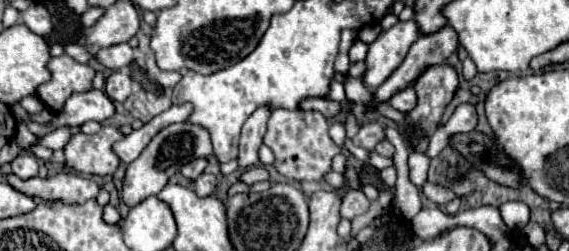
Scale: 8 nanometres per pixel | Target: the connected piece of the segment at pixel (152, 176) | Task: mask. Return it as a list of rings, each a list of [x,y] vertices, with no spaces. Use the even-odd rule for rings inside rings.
[[[175,123],[165,127],[163,131],[159,131],[153,141],[143,149],[143,153],[129,163],[125,177],[123,177],[123,203],[127,207],[133,207],[141,201],[145,201],[145,197],[157,195],[169,181],[171,175],[175,175],[185,163],[197,159],[197,157],[207,157],[207,159],[215,159],[213,155],[213,147],[211,147],[211,139],[209,133],[199,127],[199,125],[191,125],[191,123]]]

